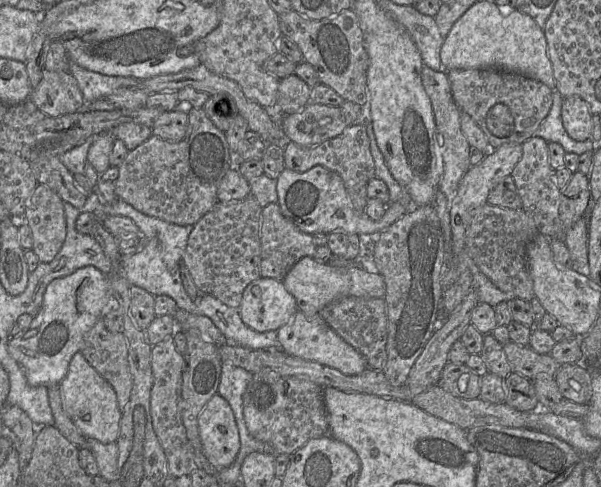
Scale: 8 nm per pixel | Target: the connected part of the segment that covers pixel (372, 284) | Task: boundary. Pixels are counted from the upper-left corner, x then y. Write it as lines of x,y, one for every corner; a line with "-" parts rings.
303,257
288,271
283,279
287,291
295,298
298,310
312,316
319,314
326,305
340,297
383,298
386,285
383,277
373,268
364,268
364,260
357,259
360,266
335,267
317,261
314,257

